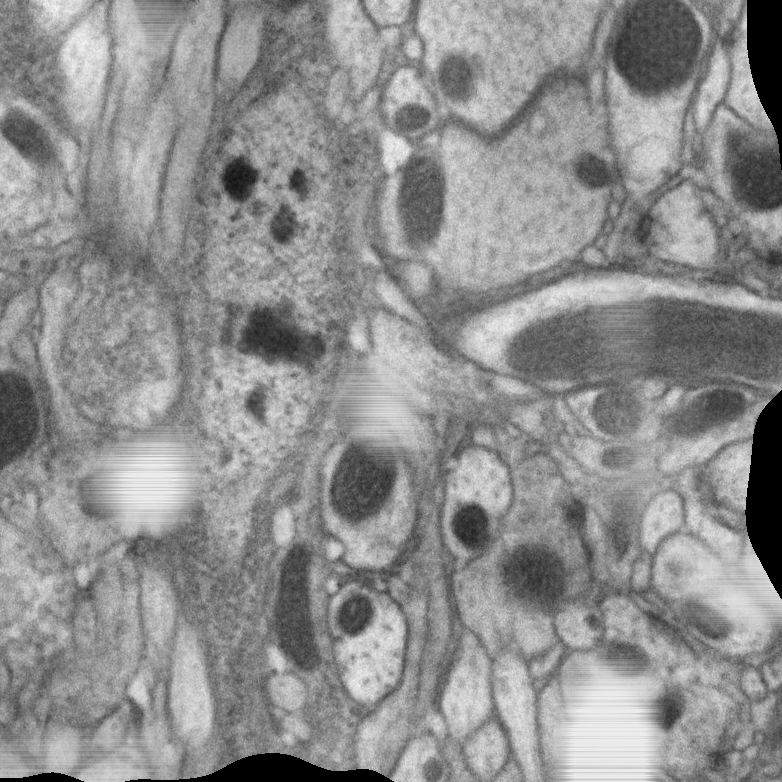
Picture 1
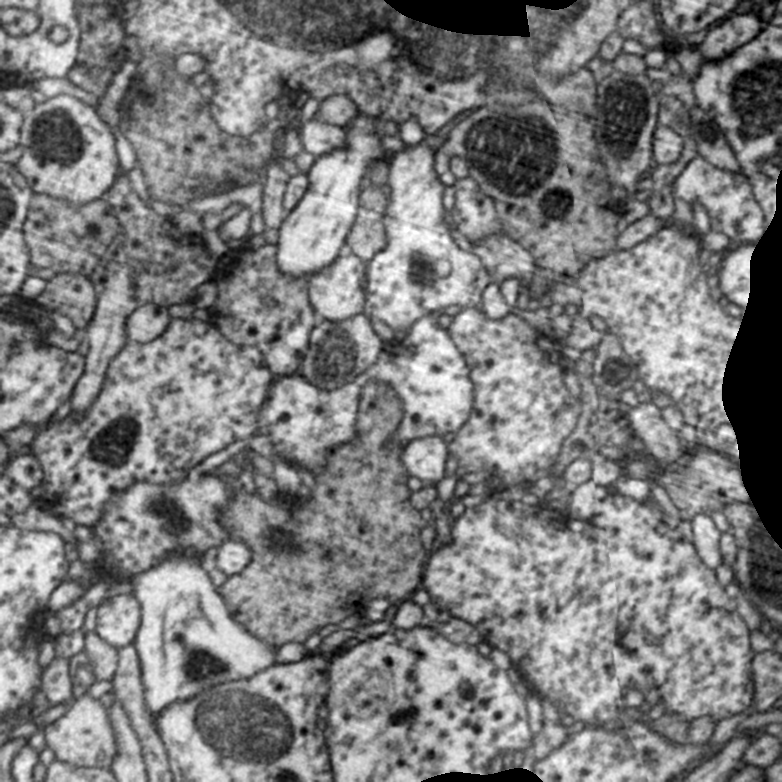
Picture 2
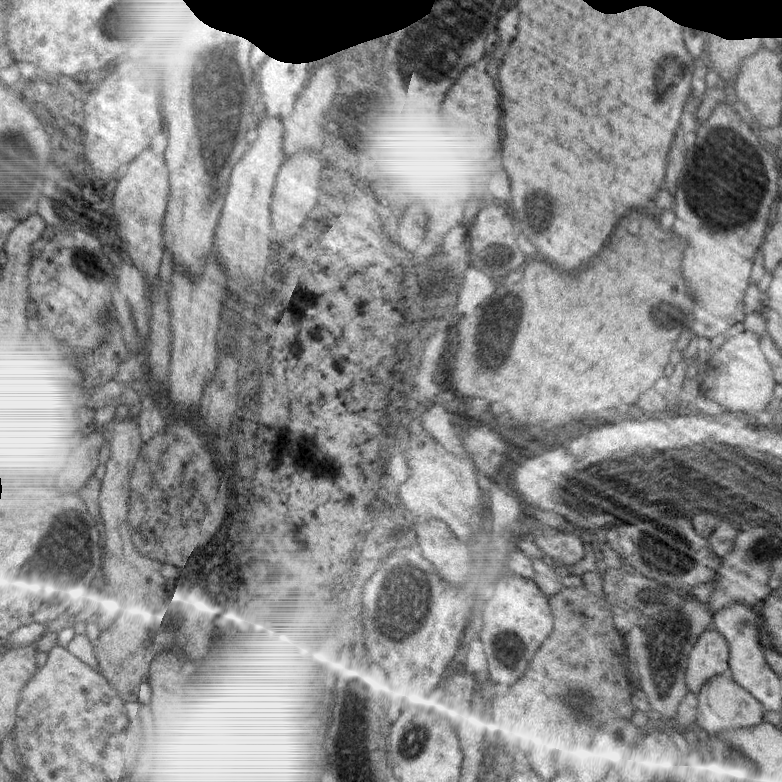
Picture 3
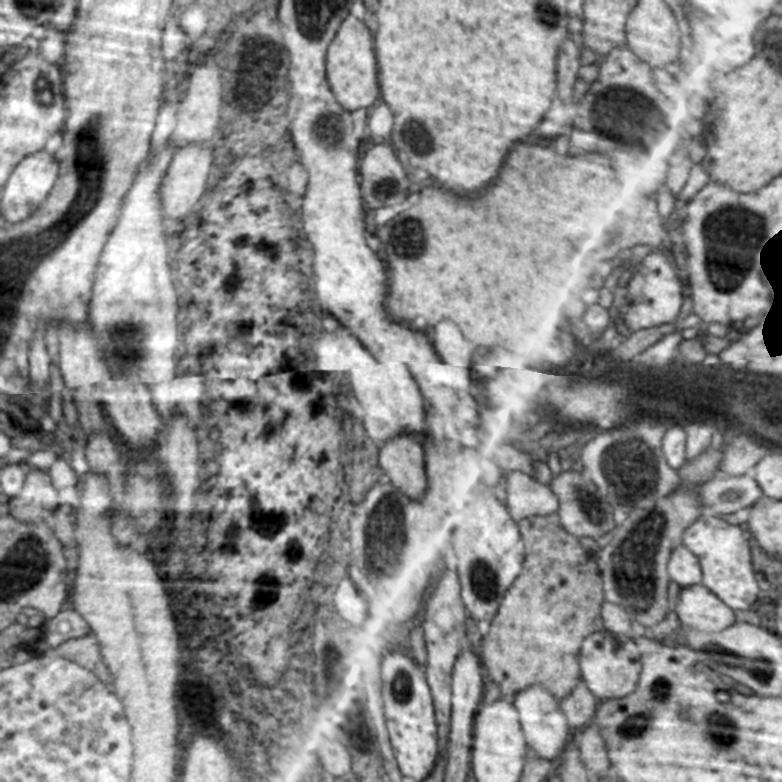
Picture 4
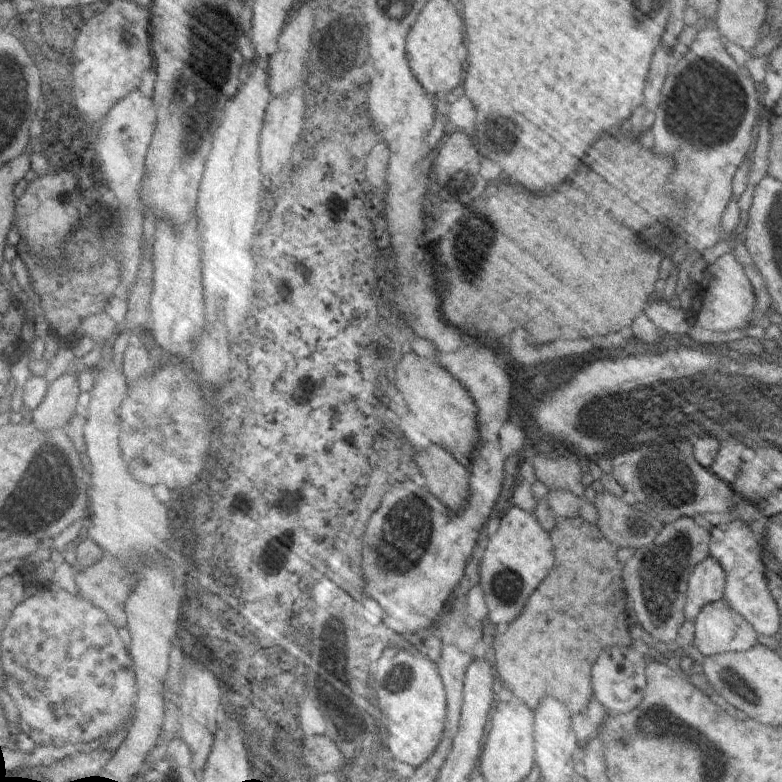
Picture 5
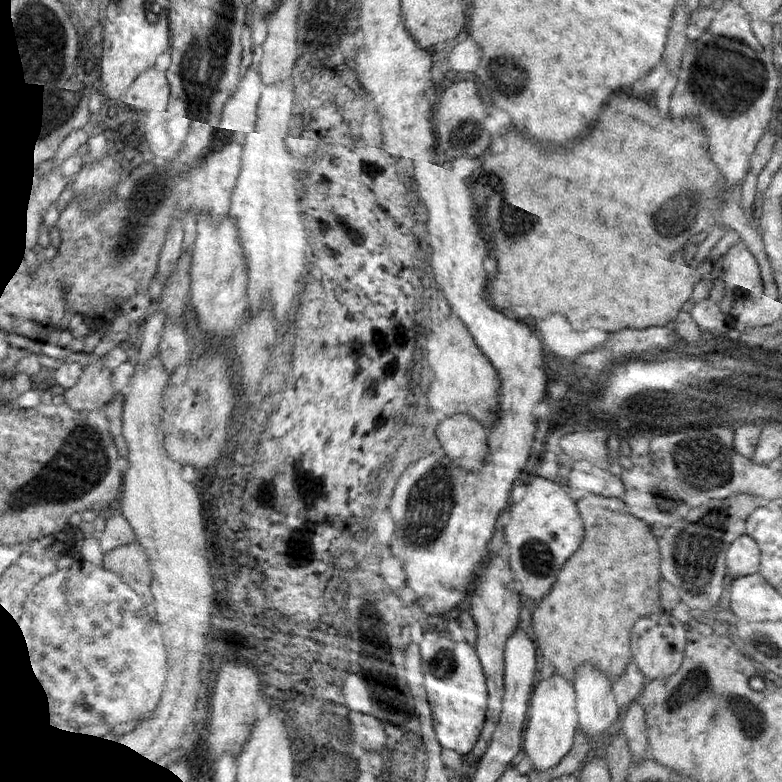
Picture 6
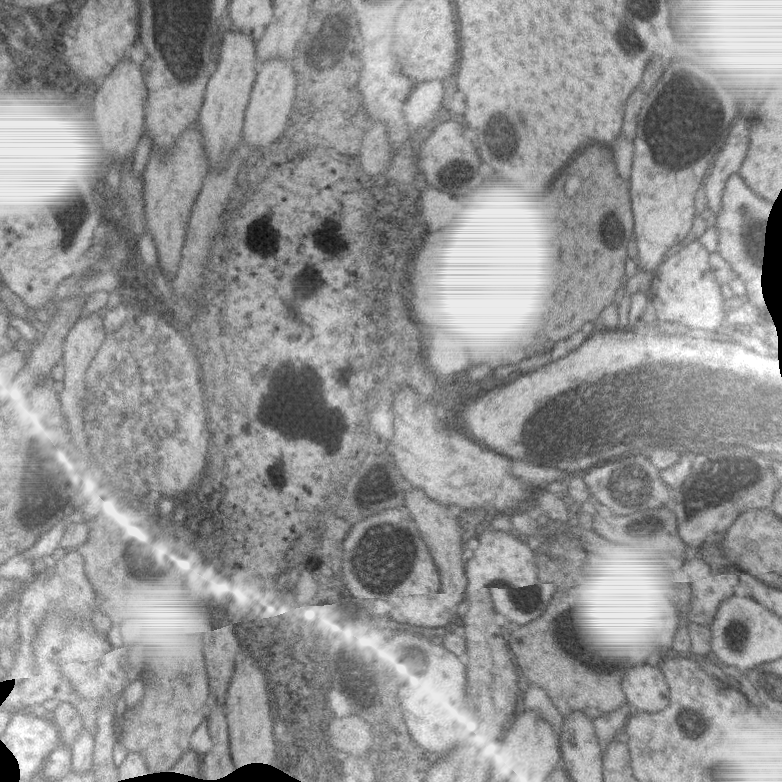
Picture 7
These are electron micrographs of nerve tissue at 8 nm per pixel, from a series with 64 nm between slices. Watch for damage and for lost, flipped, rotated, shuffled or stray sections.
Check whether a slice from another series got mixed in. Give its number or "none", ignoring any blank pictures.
2

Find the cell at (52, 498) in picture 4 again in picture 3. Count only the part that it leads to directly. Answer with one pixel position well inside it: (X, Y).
(82, 463)

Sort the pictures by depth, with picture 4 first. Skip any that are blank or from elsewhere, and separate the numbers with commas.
4, 6, 5, 3, 1, 7

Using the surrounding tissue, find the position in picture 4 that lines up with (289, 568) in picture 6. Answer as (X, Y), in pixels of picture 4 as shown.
(258, 609)

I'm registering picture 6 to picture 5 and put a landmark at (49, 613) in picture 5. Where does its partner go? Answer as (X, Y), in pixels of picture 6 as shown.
(77, 587)

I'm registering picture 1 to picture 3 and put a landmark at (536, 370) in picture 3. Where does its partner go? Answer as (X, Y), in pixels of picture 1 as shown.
(471, 230)

